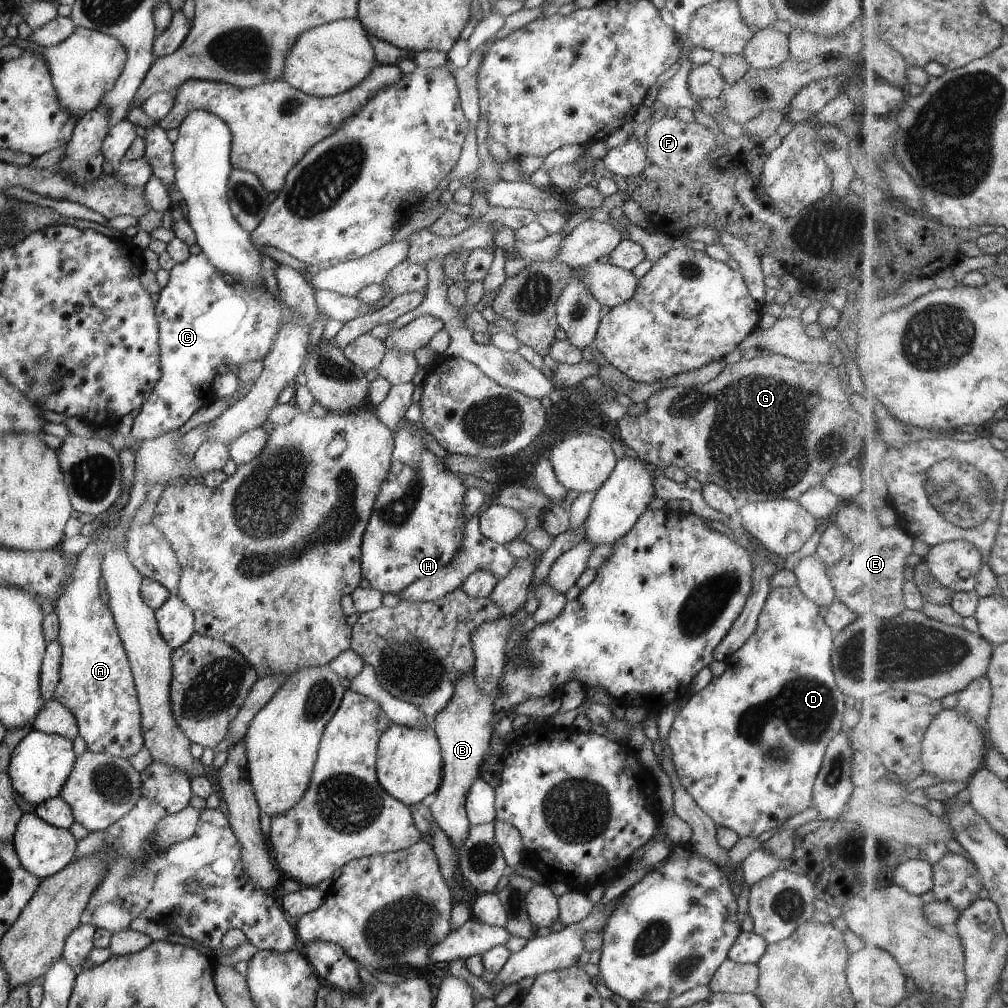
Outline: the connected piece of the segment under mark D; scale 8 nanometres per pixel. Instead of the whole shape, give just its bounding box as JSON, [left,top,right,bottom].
[667,585,851,838]

